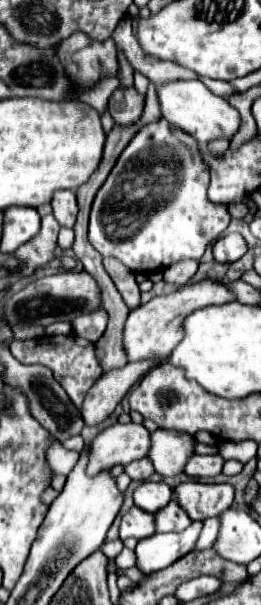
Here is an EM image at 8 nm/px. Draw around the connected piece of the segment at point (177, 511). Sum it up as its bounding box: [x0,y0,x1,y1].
[155,499,191,533]

